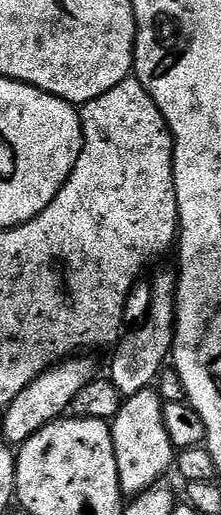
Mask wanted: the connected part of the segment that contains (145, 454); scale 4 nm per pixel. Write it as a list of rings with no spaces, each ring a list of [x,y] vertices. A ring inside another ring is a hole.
[[[154,388],[137,391],[137,395],[126,398],[120,410],[109,421],[113,435],[113,451],[117,459],[117,471],[121,491],[128,498],[138,497],[140,493],[158,484],[162,473],[172,472],[176,464],[177,450],[165,431],[163,418],[164,398],[155,394]]]

